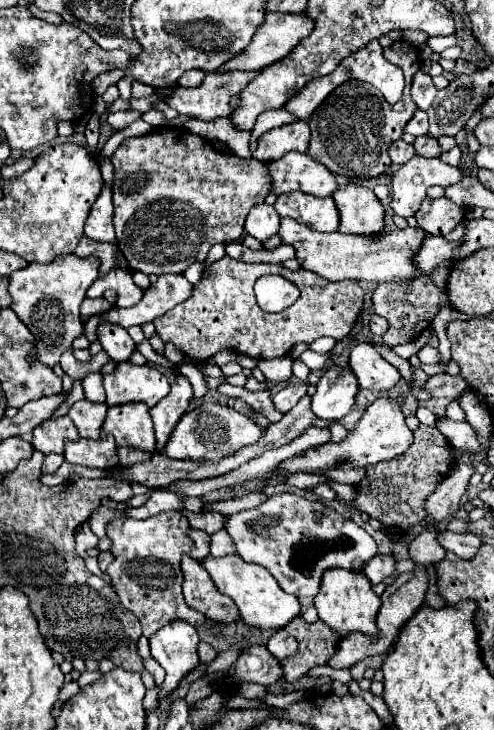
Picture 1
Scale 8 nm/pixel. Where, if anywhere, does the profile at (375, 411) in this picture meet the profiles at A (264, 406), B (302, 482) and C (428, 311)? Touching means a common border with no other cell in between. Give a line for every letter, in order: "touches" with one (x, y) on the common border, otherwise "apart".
A: apart
B: touches (299, 472)
C: apart

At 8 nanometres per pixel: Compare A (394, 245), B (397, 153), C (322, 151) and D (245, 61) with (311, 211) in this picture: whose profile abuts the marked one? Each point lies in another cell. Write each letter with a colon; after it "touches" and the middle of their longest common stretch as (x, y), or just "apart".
A: touches (308, 225)
B: apart
C: apart
D: apart

